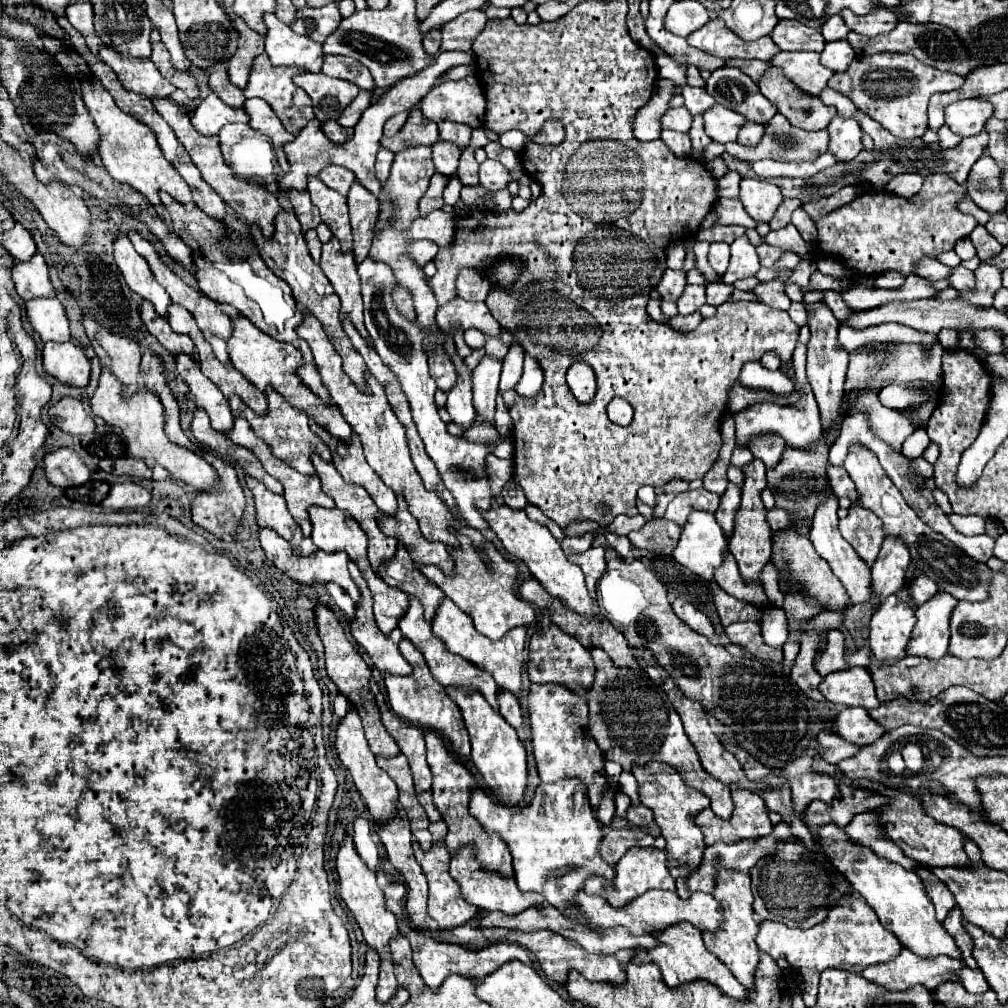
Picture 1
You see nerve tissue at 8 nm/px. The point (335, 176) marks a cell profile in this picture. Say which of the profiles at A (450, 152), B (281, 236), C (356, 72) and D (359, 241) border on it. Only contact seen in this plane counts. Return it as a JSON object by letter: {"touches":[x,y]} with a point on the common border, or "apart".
{"A":"apart","B":"apart","C":"apart","D":{"touches":[350,188]}}

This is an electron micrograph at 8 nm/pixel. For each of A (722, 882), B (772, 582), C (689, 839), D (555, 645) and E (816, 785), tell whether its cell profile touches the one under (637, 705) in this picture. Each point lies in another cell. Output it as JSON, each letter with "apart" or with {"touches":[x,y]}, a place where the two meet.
{"A":"apart","B":"apart","C":{"touches":[679,774]},"D":{"touches":[594,673]},"E":"apart"}

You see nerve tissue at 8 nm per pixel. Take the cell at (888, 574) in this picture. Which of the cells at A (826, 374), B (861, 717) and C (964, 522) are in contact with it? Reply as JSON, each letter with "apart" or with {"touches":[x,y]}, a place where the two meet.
{"A":"apart","B":"apart","C":"apart"}

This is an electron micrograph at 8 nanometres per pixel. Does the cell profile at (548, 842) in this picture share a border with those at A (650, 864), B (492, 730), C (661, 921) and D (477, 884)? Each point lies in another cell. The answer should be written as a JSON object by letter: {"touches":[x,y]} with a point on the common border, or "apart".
{"A":{"touches":[601,876]},"B":{"touches":[495,797]},"C":{"touches":[574,896]},"D":{"touches":[527,892]}}

